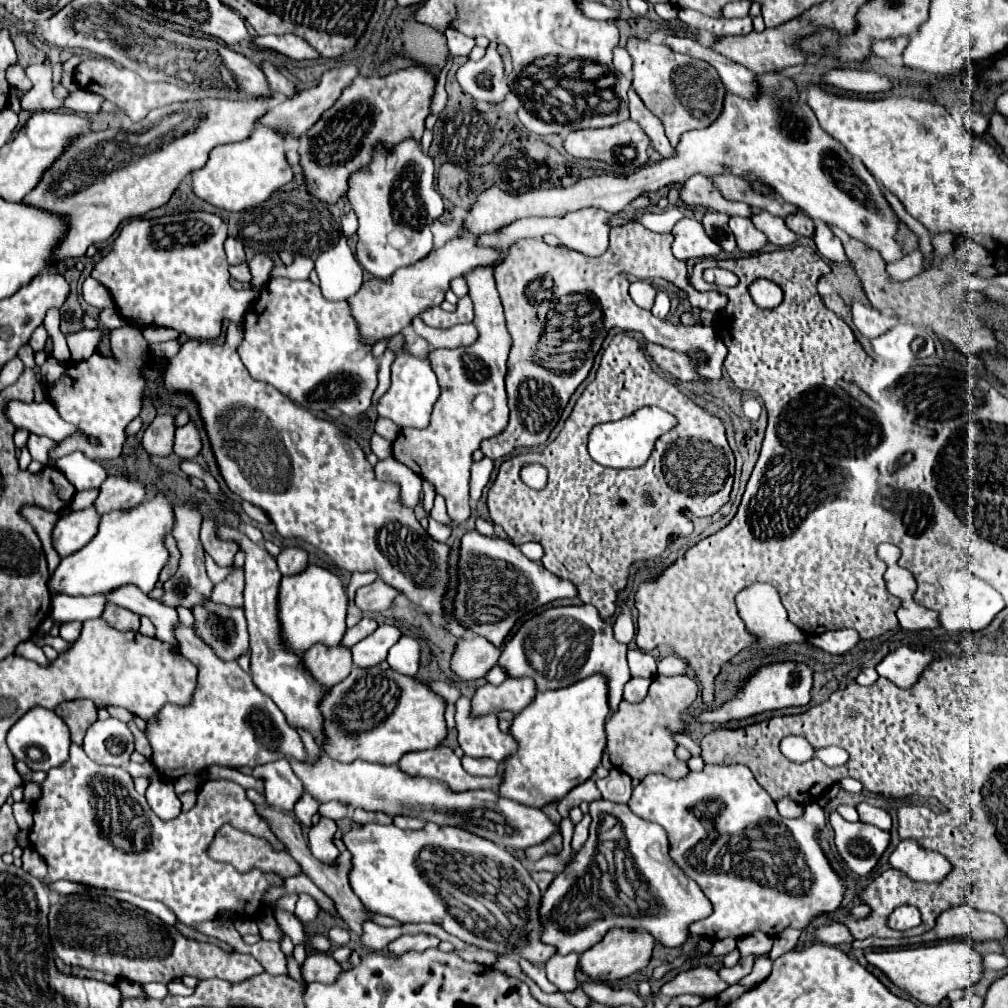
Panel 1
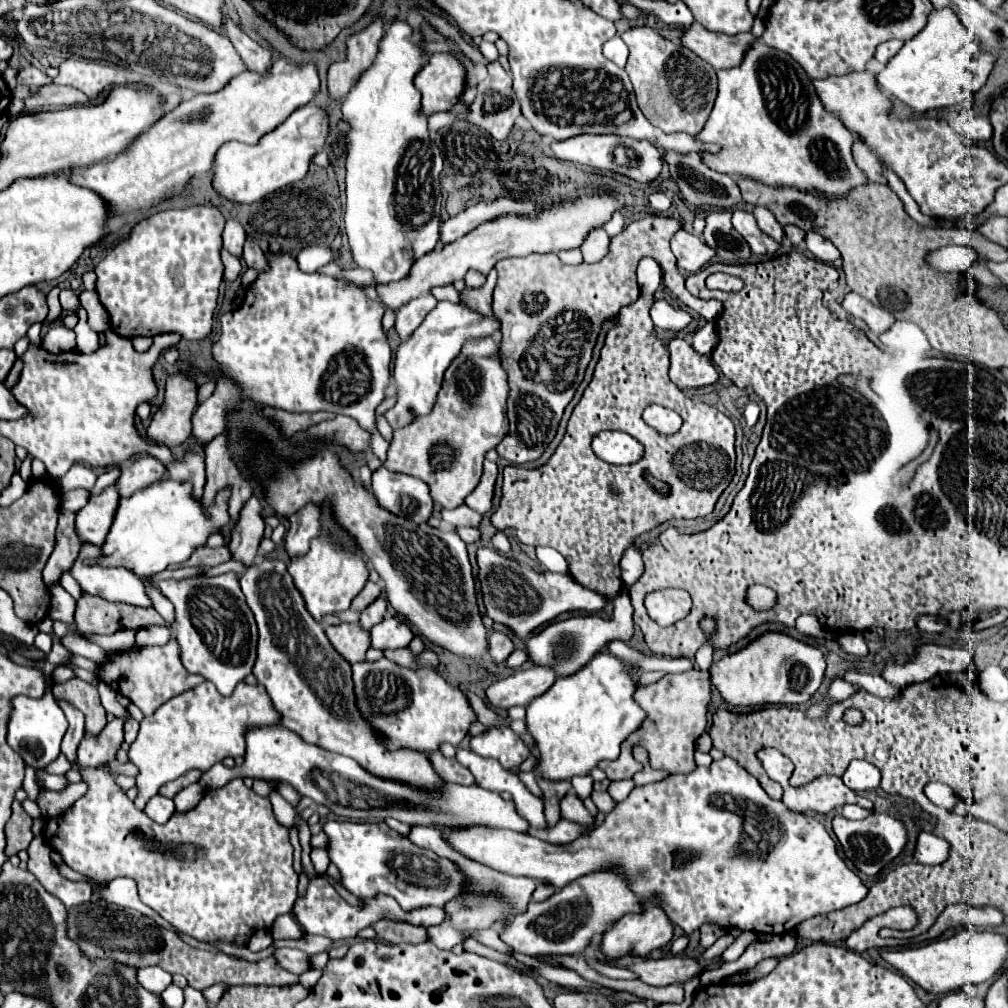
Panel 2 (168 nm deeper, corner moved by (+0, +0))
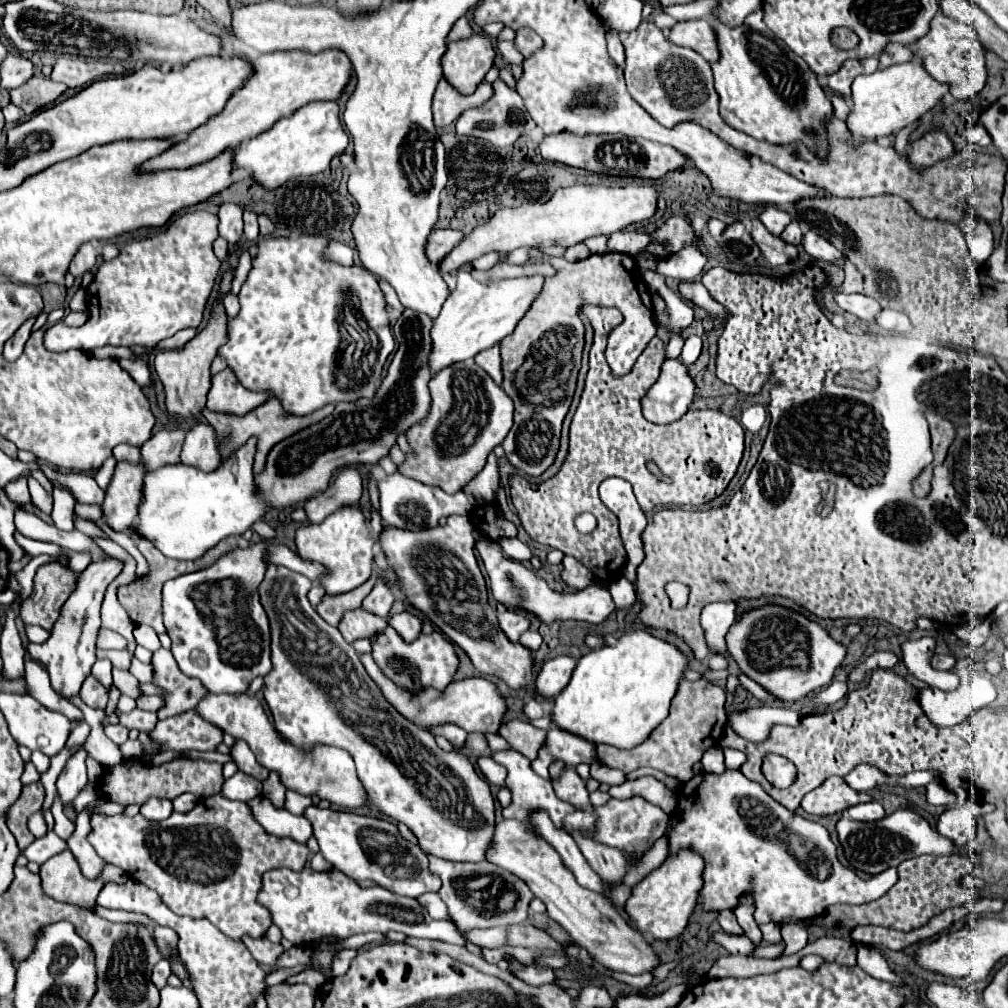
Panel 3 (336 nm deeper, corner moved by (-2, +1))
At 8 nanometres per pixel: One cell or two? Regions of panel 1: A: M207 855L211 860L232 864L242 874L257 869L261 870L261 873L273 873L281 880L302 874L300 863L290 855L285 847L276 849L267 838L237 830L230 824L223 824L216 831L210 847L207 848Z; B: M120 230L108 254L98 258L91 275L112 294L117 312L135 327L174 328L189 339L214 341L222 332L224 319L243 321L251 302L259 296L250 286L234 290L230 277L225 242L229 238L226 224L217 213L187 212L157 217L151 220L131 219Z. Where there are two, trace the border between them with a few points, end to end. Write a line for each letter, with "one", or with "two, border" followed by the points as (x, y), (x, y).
A: one
B: one

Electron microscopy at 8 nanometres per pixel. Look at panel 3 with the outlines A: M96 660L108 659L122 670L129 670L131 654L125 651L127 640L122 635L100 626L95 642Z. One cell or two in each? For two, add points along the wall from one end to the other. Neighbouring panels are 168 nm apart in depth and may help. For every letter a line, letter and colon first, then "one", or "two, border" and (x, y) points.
A: two, border (97, 648), (111, 649), (124, 650)

